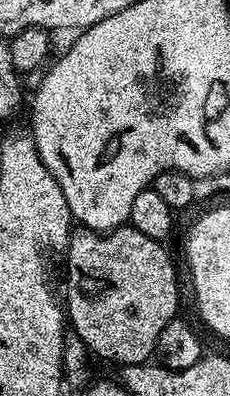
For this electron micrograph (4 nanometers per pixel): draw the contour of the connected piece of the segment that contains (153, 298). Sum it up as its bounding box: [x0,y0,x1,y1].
[66,226,180,366]

